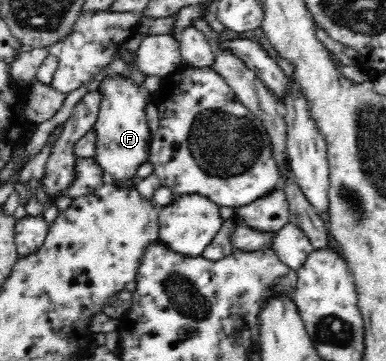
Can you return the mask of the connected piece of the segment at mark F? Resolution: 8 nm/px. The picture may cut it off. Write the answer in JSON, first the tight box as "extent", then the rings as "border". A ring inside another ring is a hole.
{"extent":[93,75,152,189],"border":[[[110,75],[105,78],[99,88],[103,92],[97,121],[93,131],[97,134],[97,149],[95,150],[95,161],[103,168],[107,176],[112,177],[112,185],[120,189],[134,189],[138,182],[138,167],[149,160],[152,134],[146,118],[146,98],[149,96],[144,87],[134,85],[131,79]]]}

